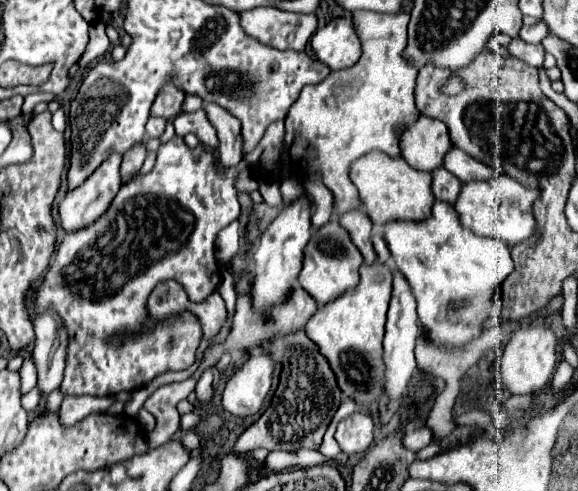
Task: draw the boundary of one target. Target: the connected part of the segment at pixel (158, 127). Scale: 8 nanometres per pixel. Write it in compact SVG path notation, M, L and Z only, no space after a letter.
M148 118L148 122L146 122L146 134L150 138L158 138L164 132L164 126L166 126L164 118Z

